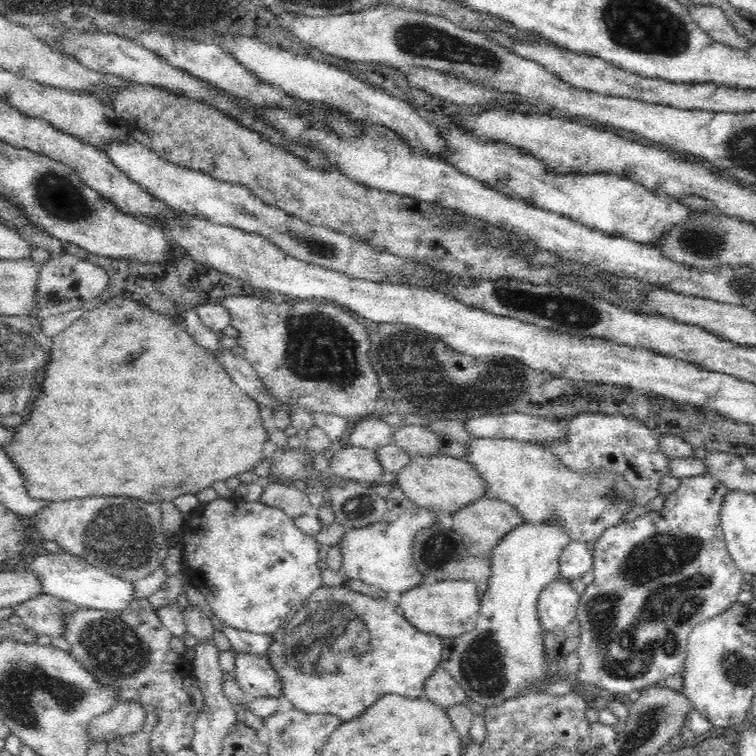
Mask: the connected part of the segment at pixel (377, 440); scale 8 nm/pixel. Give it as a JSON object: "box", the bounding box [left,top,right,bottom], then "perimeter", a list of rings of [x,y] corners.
{"box":[346,417,397,449],"perimeter":[[[369,417],[356,420],[355,425],[348,432],[346,441],[352,446],[379,449],[394,442],[394,433],[397,429],[388,422]]]}

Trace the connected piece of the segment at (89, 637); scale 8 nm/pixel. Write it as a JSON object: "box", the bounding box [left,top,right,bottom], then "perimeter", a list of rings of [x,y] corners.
{"box":[63,606,197,755],"perimeter":[[[78,606],[76,607],[75,612],[72,612],[71,618],[67,620],[67,632],[66,635],[63,636],[65,640],[69,642],[69,645],[72,646],[70,654],[75,660],[80,661],[84,666],[88,666],[88,670],[95,673],[96,677],[104,682],[104,685],[120,686],[120,689],[123,690],[122,701],[134,701],[144,705],[152,704],[152,706],[156,708],[156,715],[158,715],[158,719],[160,719],[160,724],[156,724],[152,731],[152,736],[150,737],[151,747],[154,753],[165,753],[166,755],[177,753],[180,749],[190,746],[192,734],[194,735],[195,732],[194,724],[197,720],[194,704],[192,704],[192,700],[190,700],[190,696],[188,696],[188,692],[186,692],[186,688],[184,688],[184,678],[192,672],[192,664],[190,664],[190,670],[188,670],[188,668],[186,668],[186,664],[188,664],[187,660],[182,660],[182,658],[172,650],[172,646],[170,645],[170,638],[172,638],[172,636],[173,634],[162,624],[162,621],[158,618],[155,610],[140,610],[139,613],[134,610],[109,611],[88,608],[80,610],[78,609]]]}

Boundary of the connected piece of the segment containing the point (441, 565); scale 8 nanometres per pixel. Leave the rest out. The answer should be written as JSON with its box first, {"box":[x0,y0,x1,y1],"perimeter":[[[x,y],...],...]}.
{"box":[415,523,492,596],"perimeter":[[[441,523],[415,536],[415,564],[422,569],[428,582],[470,579],[479,588],[480,596],[486,592],[492,574],[490,559],[486,561],[481,556],[472,555],[463,542],[463,538],[453,527],[448,528]]]}

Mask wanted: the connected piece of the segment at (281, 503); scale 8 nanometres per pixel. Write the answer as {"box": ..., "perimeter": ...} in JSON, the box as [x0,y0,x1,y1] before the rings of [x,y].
{"box":[258,483,310,518],"perimeter":[[[264,483],[264,490],[258,499],[264,504],[275,505],[276,508],[283,509],[293,518],[304,515],[306,508],[310,506],[308,496],[304,491],[292,485],[280,483]]]}

